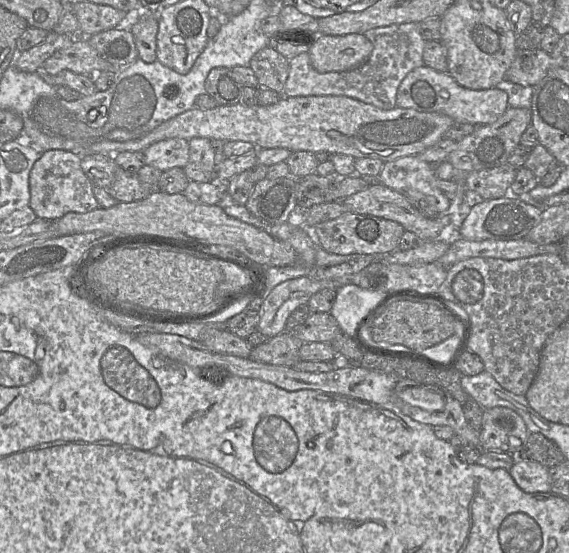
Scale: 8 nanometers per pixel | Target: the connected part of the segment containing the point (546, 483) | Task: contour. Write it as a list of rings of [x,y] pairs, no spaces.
[[[516,458],[508,472],[516,485],[526,493],[547,492],[552,489],[548,468],[536,461]]]

